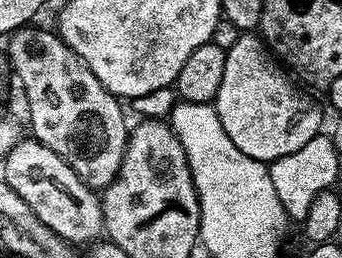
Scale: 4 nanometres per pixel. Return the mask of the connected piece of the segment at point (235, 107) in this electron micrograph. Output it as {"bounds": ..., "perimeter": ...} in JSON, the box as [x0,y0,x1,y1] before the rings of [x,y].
{"bounds":[216,31,322,163],"perimeter":[[[246,31],[238,36],[236,43],[226,50],[224,63],[224,80],[220,83],[220,91],[216,98],[216,108],[220,115],[220,123],[224,123],[224,131],[228,131],[228,139],[257,161],[267,163],[280,159],[284,155],[292,155],[292,151],[300,151],[308,139],[319,136],[322,125],[322,109],[306,93],[297,89],[293,80],[289,81],[287,70],[276,60],[265,40],[253,32]]]}

